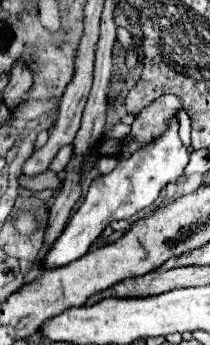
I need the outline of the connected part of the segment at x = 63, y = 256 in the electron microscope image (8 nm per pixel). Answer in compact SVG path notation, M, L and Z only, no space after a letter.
M172 117L168 123L168 129L162 133L160 139L154 139L144 147L140 147L134 155L120 161L116 169L110 171L108 175L98 175L92 179L84 203L68 221L60 241L56 241L52 249L46 253L42 261L44 269L68 265L80 259L82 255L86 255L90 245L100 237L106 225L110 225L114 219L128 219L134 213L146 209L158 199L162 187L166 187L172 181L178 181L184 175L190 153L178 135L178 129L180 129L180 123L176 117Z

